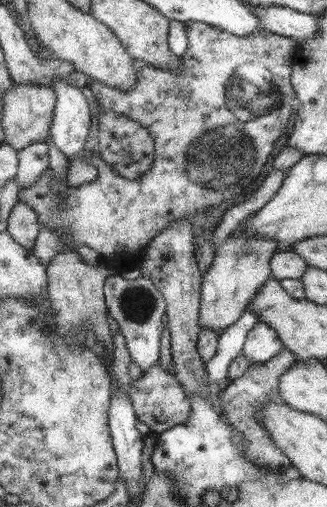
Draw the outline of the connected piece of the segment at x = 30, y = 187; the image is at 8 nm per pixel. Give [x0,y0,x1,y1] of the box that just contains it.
[17,22,298,277]

